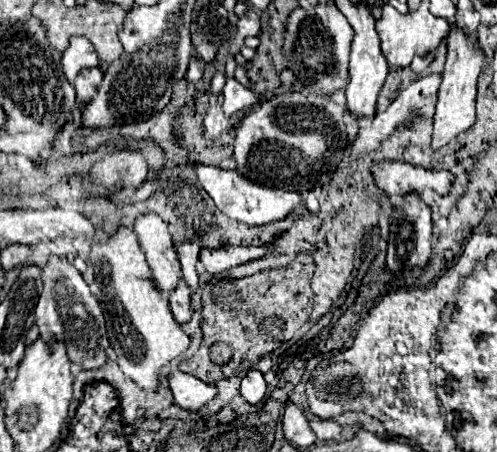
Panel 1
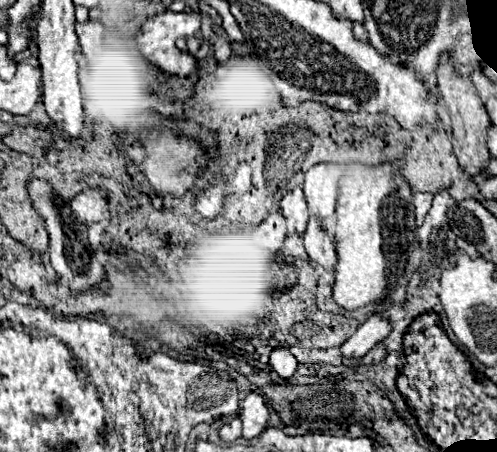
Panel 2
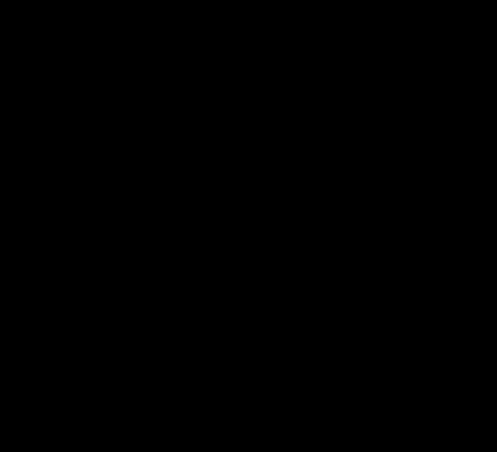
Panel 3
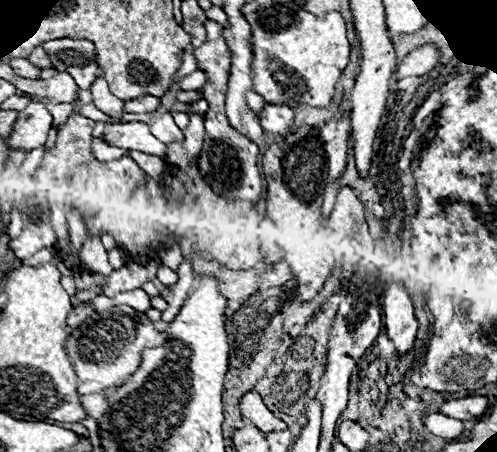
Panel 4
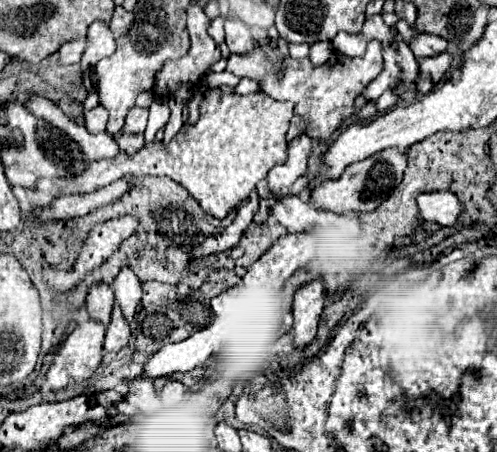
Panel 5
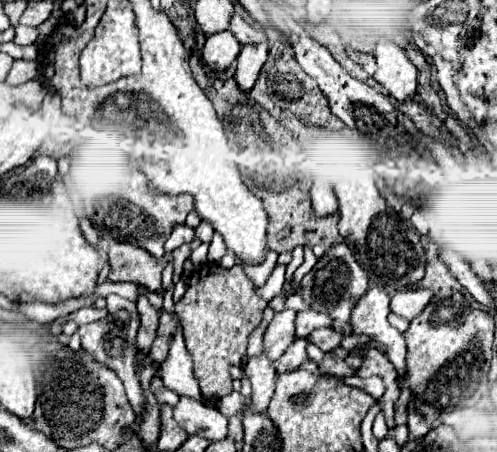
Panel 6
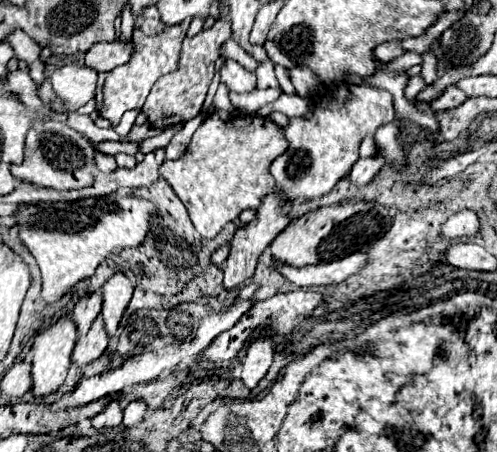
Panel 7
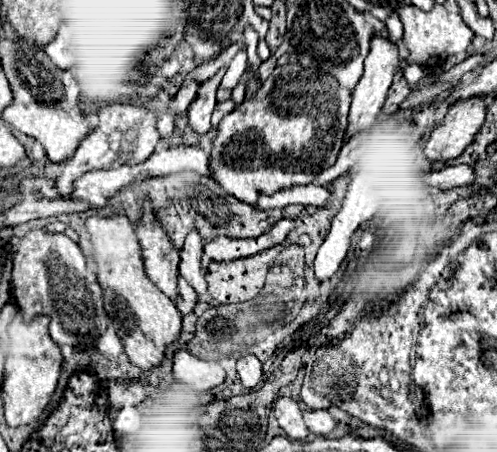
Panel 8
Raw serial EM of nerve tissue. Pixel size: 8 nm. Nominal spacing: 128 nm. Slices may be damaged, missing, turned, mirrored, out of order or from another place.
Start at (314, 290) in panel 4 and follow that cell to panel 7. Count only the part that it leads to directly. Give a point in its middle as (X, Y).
(246, 250)

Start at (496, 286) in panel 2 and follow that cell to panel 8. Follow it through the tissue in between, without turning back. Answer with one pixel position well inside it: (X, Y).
(31, 369)

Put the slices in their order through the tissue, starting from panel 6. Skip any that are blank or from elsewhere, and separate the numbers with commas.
6, 4, 7, 5, 8, 1, 2

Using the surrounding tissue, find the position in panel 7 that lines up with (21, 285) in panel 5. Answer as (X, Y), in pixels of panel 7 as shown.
(13, 253)

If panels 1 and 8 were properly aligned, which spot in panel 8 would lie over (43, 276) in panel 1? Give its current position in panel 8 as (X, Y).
(28, 232)

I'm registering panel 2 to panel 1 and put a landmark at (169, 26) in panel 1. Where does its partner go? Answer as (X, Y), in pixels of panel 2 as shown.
(261, 12)

